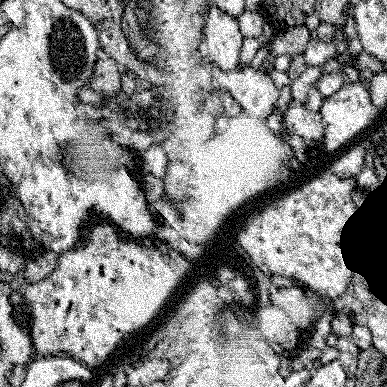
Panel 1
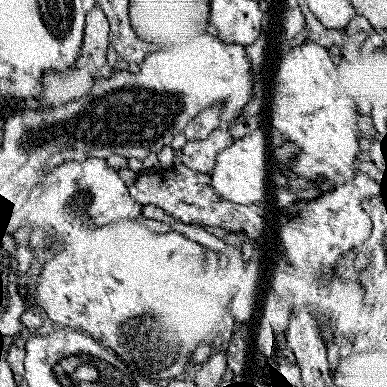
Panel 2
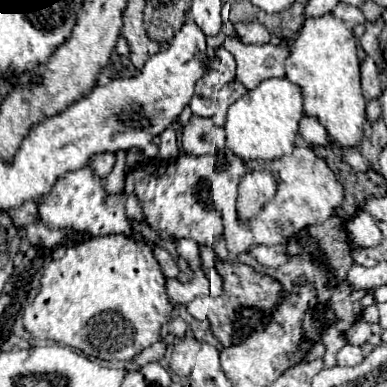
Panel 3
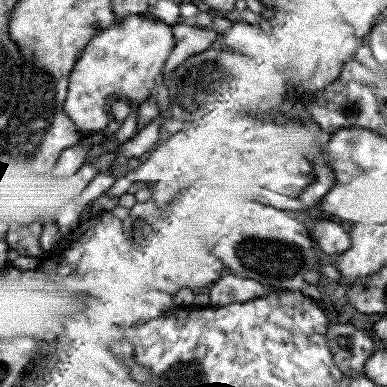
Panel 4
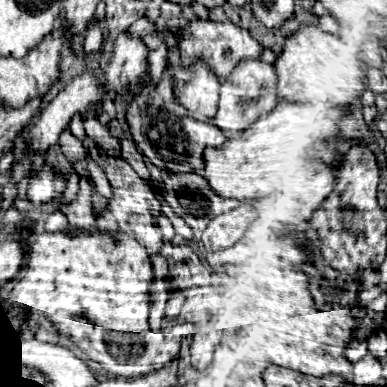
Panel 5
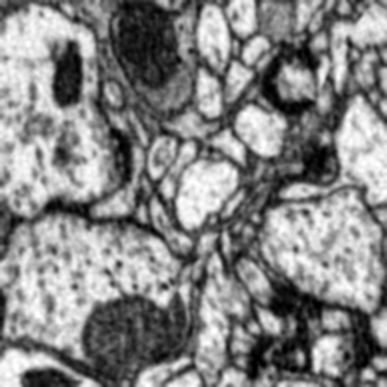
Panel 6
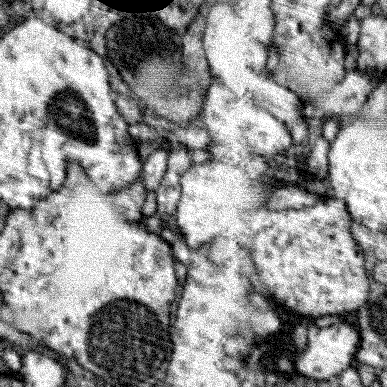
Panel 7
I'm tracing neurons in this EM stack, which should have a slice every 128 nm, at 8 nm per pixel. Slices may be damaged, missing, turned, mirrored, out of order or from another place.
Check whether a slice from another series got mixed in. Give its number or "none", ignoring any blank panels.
4

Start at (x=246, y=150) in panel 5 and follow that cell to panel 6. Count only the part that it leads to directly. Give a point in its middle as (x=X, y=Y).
(x=206, y=188)

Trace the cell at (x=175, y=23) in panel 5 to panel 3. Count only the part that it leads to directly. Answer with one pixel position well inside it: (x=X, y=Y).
(x=250, y=59)

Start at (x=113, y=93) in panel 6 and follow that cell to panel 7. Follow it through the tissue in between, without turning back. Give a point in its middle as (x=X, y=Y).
(x=127, y=108)

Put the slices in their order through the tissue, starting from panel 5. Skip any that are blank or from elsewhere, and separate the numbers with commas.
5, 3, 2, 1, 6, 7

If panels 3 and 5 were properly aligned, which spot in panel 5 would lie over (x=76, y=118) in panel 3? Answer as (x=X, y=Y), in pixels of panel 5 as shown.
(x=55, y=106)

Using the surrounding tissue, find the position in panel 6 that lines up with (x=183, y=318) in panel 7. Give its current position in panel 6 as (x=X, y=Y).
(x=198, y=295)

